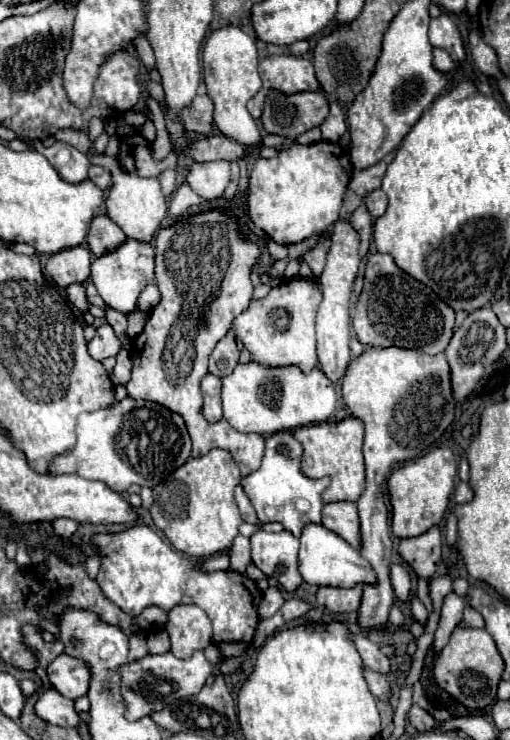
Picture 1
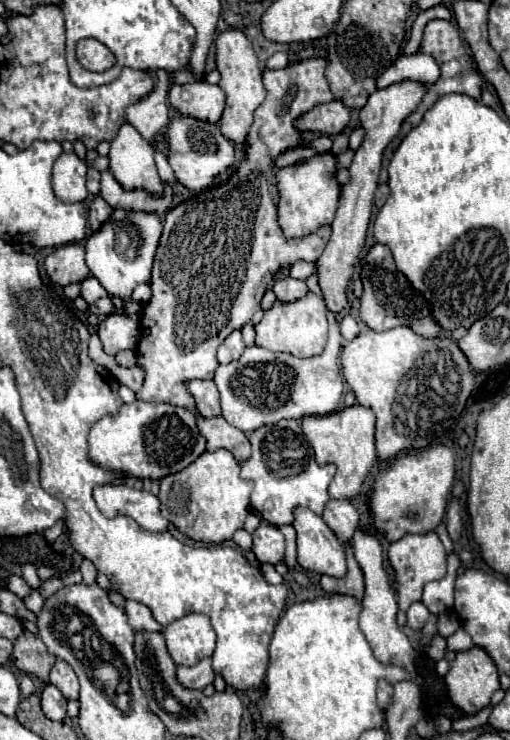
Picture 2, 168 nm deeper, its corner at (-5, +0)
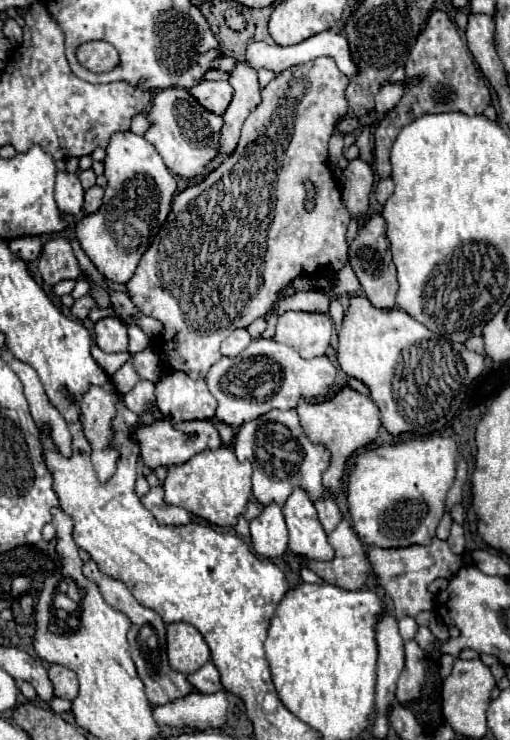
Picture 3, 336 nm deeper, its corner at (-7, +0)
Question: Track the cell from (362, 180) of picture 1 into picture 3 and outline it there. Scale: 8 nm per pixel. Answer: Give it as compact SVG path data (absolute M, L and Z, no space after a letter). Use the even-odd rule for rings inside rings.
M432 11L432 15L426 21L424 31L418 35L418 39L416 39L416 43L408 55L408 63L406 63L406 79L408 77L422 77L422 81L420 81L420 85L416 85L404 93L400 103L392 109L392 113L386 115L386 119L382 119L382 123L374 131L374 169L376 169L380 179L390 177L392 143L396 141L396 135L402 131L402 127L412 123L412 119L418 119L424 113L442 113L442 111L460 111L460 113L468 113L468 115L478 115L490 103L490 91L484 83L484 77L482 77L480 69L476 67L472 53L468 51L462 37L458 35L458 27L450 21L450 17L444 11Z

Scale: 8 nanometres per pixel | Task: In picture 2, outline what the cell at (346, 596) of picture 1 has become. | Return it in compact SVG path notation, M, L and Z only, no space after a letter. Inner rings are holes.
M344 543L346 549L346 563L348 563L348 571L344 577L330 577L330 575L322 575L320 585L326 593L344 593L344 595L352 595L358 601L362 601L364 597L364 575L360 565L354 559L354 551L350 543Z

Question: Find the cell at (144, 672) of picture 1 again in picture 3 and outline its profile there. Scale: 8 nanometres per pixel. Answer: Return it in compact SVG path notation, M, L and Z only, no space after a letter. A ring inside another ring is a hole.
M208 661L204 667L200 667L196 673L188 675L188 681L192 687L196 687L196 691L200 693L216 693L222 689L220 683L220 673L216 669L216 665L212 661Z

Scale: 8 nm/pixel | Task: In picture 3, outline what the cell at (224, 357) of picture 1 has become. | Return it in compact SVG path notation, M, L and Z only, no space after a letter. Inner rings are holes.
M236 329L230 337L226 337L222 341L222 355L236 357L236 355L240 355L248 347L250 341L252 341L252 337L246 333L246 329Z

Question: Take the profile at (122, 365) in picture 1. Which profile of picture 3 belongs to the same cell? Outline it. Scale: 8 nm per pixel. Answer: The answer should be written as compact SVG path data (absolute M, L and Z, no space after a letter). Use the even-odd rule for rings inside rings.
M92 345L92 357L94 361L108 373L108 375L114 375L124 363L128 363L130 359L130 353L124 351L124 353L104 353L102 349L98 349L98 345Z

